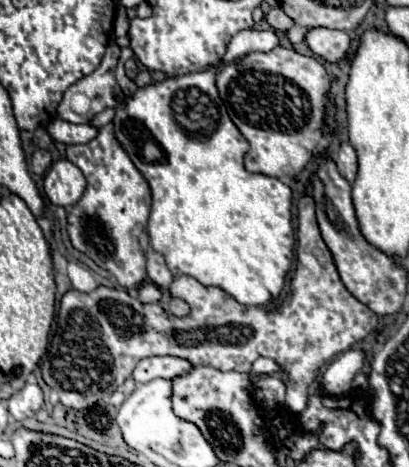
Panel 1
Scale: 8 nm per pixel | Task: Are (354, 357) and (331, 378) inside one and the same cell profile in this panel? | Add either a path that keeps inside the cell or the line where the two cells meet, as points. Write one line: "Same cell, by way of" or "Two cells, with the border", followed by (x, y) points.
Same cell, by way of (343, 369)

